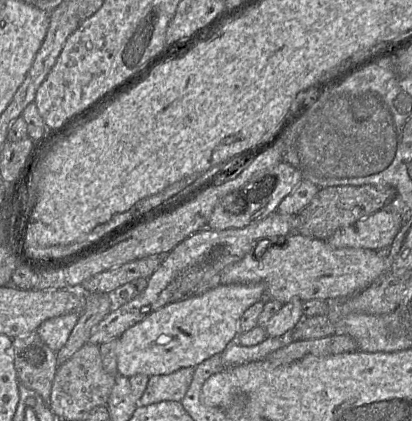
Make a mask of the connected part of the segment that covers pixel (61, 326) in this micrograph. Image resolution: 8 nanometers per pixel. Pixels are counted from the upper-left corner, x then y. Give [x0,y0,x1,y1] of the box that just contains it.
[36,312,80,352]

